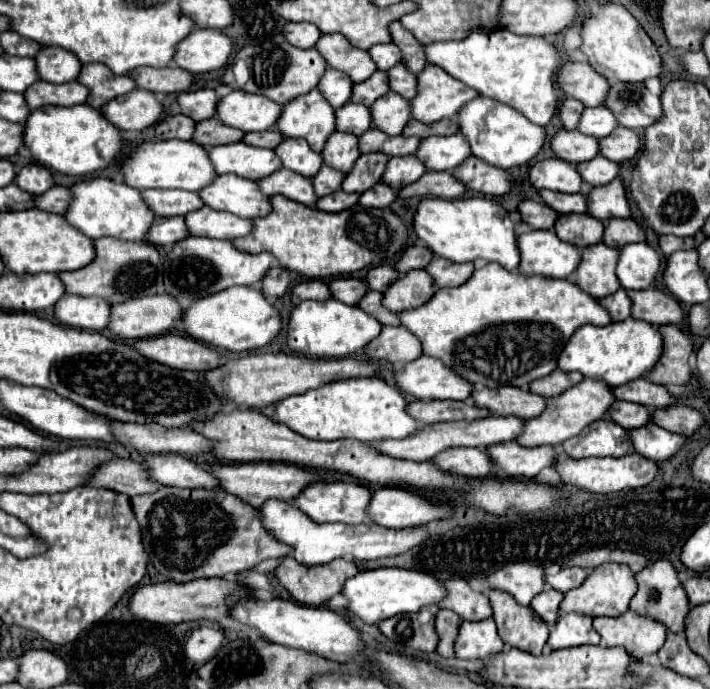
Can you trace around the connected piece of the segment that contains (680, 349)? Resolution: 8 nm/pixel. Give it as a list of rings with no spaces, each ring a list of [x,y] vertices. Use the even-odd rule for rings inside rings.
[[[661,325],[657,331],[663,337],[663,353],[657,365],[649,371],[647,379],[657,385],[685,385],[693,377],[689,367],[689,355],[693,343],[687,331],[681,331],[677,325]]]

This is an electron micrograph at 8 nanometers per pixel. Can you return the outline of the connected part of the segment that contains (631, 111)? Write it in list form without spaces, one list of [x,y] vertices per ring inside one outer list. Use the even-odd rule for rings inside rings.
[[[611,83],[609,95],[603,103],[621,127],[641,133],[661,117],[661,101],[651,95],[641,83]]]

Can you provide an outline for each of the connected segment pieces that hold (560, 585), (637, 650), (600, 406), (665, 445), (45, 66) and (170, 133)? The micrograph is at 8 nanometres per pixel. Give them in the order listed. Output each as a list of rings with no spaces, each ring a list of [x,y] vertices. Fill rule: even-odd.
[[[569,567],[569,569],[561,569],[557,575],[547,575],[545,581],[553,589],[567,593],[567,591],[579,587],[585,581],[585,577],[587,577],[587,571],[583,567]]]
[[[631,609],[621,617],[595,617],[593,627],[607,647],[621,645],[639,659],[657,653],[663,647],[667,633],[663,623]]]
[[[583,379],[575,387],[563,391],[557,397],[547,399],[547,407],[539,417],[527,419],[521,435],[517,437],[517,443],[523,447],[535,447],[535,445],[561,445],[565,439],[571,439],[573,435],[579,435],[583,427],[589,423],[603,419],[603,415],[609,411],[613,403],[613,393],[605,383],[597,383],[597,379]]]
[[[655,423],[629,429],[629,437],[631,437],[635,453],[651,461],[665,461],[673,457],[685,443],[685,437],[665,431],[663,427],[657,427]]]
[[[41,47],[35,55],[35,67],[39,77],[51,83],[75,81],[81,71],[77,57],[69,55],[69,51],[61,51],[61,47]]]
[[[167,115],[155,125],[157,139],[191,139],[193,137],[193,119],[185,115]]]

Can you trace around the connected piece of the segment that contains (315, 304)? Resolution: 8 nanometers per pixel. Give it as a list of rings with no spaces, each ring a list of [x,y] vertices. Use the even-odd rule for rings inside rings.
[[[337,299],[327,301],[301,301],[289,315],[287,327],[287,345],[293,353],[317,359],[339,359],[347,355],[355,355],[361,351],[371,339],[381,333],[381,323],[371,315],[365,315],[359,307],[349,307],[345,303],[337,303]]]

